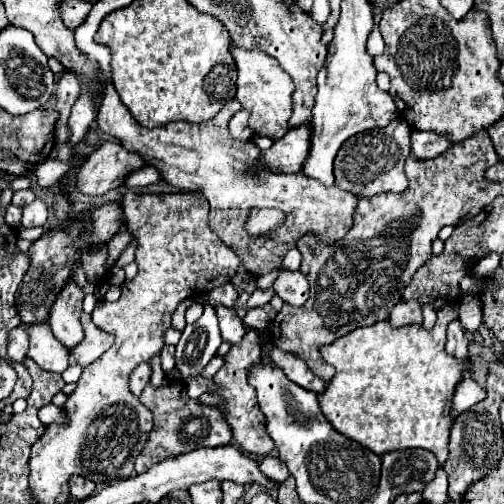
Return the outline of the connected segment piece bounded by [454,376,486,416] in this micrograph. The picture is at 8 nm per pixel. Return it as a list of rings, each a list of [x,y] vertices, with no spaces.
[[[466,376],[466,378],[458,384],[458,388],[456,388],[456,396],[454,396],[454,416],[462,414],[464,410],[468,410],[470,406],[474,406],[476,402],[484,400],[484,396],[486,396],[486,390],[480,388],[480,386],[472,380],[472,376]]]

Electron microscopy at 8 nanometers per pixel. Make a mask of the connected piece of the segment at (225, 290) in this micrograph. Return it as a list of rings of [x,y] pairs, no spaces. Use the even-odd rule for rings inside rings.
[[[228,282],[220,287],[216,287],[211,292],[207,293],[209,303],[216,307],[218,304],[234,308],[238,298],[238,293],[231,282]]]

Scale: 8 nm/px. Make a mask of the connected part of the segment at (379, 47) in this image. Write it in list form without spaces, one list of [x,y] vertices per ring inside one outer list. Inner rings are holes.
[[[374,28],[372,36],[370,36],[370,40],[368,40],[368,52],[370,52],[372,56],[378,56],[378,54],[384,52],[384,40],[382,40],[382,34],[378,32],[378,28]]]

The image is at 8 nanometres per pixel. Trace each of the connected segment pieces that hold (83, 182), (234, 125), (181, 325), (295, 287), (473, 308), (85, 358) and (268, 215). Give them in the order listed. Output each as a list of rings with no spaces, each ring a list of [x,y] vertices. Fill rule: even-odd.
[[[104,142],[76,172],[76,188],[82,194],[104,196],[106,192],[122,186],[128,172],[144,166],[138,154],[120,148],[118,142]]]
[[[242,108],[234,114],[234,118],[230,120],[230,132],[232,132],[232,136],[236,136],[240,140],[250,140],[252,138],[254,132],[248,128],[248,110]]]
[[[188,298],[188,300],[184,300],[178,308],[176,308],[176,312],[172,314],[172,328],[174,330],[184,330],[186,328],[186,320],[184,320],[184,312],[186,312],[186,308],[192,304],[192,298]]]
[[[282,272],[280,278],[274,282],[276,294],[290,306],[302,306],[308,300],[308,280],[302,272]]]
[[[466,294],[460,302],[460,322],[464,328],[468,330],[478,330],[480,324],[482,324],[482,306],[480,306],[480,300],[472,294]]]
[[[82,314],[82,326],[84,326],[86,336],[84,336],[82,344],[78,344],[70,354],[76,364],[88,366],[94,360],[98,360],[112,346],[112,334],[106,334],[100,328],[96,328],[90,314]]]
[[[250,210],[248,230],[252,234],[264,234],[278,228],[284,222],[284,212],[278,210]]]

